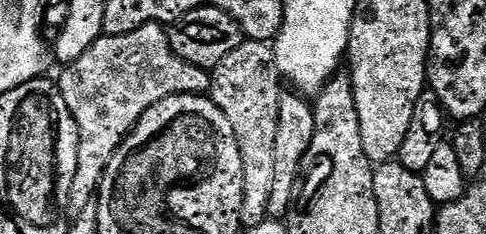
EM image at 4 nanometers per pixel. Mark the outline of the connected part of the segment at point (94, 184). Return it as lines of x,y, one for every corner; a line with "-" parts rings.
148,22
126,34
104,33
79,60
62,70
65,71
59,77
61,95
67,100
79,132
79,156
69,197
74,215
95,201
111,156
115,156
143,112
176,94
208,95
211,77
210,71
183,60
171,48
168,29
159,22

